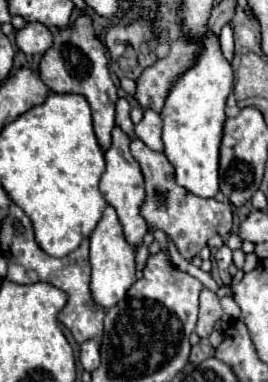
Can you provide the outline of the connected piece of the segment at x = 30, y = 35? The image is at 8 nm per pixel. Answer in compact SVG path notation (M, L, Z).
M31 22L17 32L17 46L25 54L43 54L53 46L53 30L41 22Z

